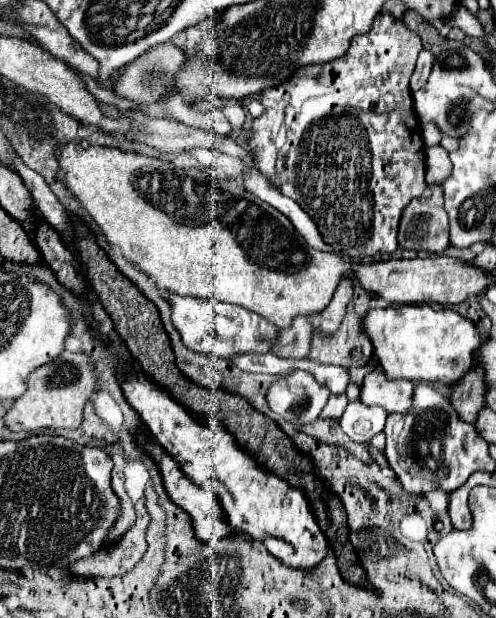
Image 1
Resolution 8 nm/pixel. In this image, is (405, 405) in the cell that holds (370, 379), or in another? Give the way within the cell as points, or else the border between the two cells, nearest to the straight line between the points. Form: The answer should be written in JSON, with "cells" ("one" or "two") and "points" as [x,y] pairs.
{"cells":"one","points":[[371,386]]}

